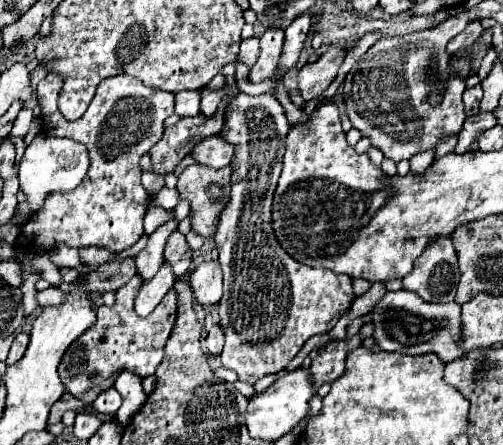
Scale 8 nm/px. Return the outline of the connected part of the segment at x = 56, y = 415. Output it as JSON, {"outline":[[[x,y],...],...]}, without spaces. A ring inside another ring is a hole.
{"outline":[[[65,392],[65,394],[63,394],[63,396],[61,396],[61,398],[59,398],[59,400],[53,404],[51,414],[49,414],[49,422],[47,422],[47,426],[53,426],[53,424],[61,422],[63,412],[67,412],[67,410],[75,410],[75,412],[81,412],[81,410],[95,412],[91,404],[85,404],[85,402],[81,402],[81,400],[73,398],[71,394],[67,394],[67,392]]]}

